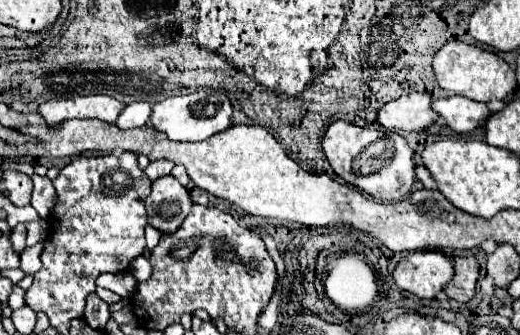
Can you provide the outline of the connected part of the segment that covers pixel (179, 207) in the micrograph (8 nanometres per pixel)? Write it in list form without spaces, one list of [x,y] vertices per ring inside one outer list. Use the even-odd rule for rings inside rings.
[[[162,176],[152,184],[152,192],[146,198],[148,224],[162,234],[172,234],[182,226],[192,208],[188,190],[174,178]]]

